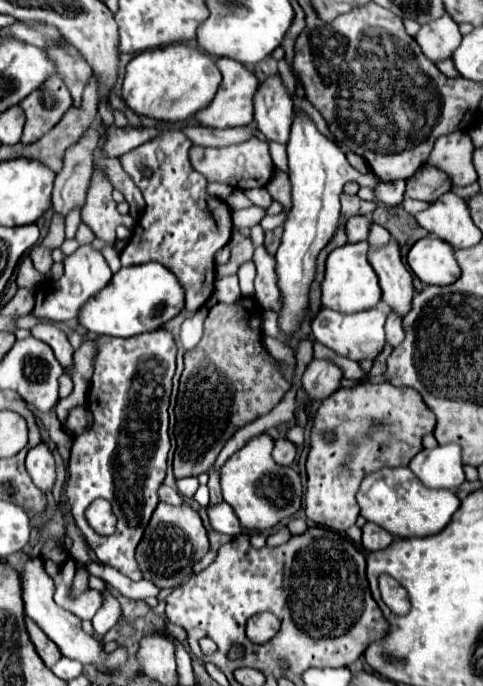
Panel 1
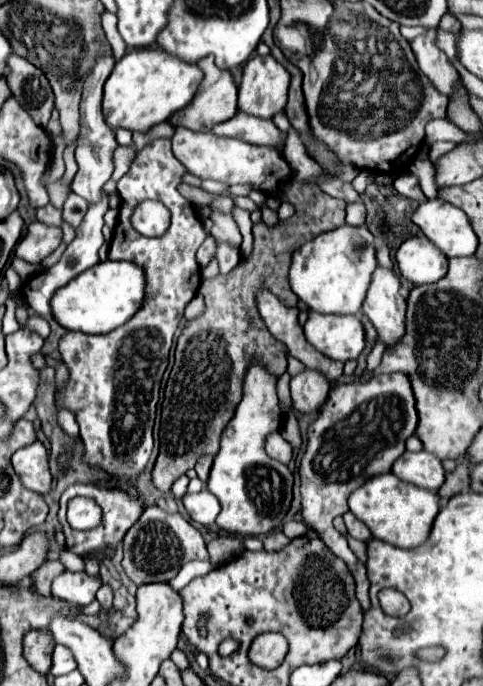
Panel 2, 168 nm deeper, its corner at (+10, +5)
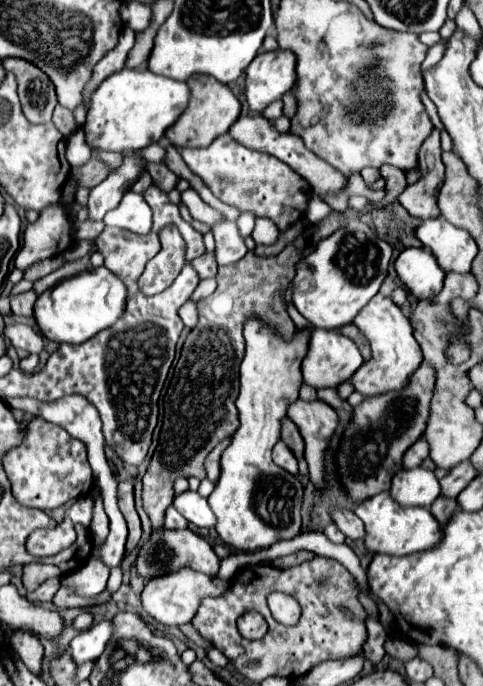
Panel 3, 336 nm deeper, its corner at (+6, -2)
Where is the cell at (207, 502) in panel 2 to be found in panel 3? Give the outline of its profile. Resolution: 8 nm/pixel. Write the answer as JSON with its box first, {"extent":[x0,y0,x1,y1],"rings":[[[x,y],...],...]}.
{"extent":[174,490,216,528],"rings":[[[186,490],[182,494],[178,494],[174,498],[174,508],[178,512],[182,512],[182,516],[196,524],[196,526],[204,526],[204,528],[212,528],[216,524],[216,516],[212,512],[212,508],[208,506],[208,500],[202,498],[198,492]]]}

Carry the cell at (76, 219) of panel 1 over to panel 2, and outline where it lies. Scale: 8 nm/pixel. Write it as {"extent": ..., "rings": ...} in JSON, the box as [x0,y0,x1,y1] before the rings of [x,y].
{"extent":[64,142,78,185],"rings":[[[74,142],[72,145],[66,147],[64,151],[64,161],[66,166],[66,171],[64,174],[64,183],[66,185],[71,185],[75,174],[78,171],[78,165],[75,160],[75,149],[77,147],[77,142]]]}

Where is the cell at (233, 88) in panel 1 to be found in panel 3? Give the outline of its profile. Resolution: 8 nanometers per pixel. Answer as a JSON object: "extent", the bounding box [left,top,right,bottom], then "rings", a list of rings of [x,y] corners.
{"extent":[166,74,240,148],"rings":[[[194,74],[188,80],[188,88],[190,88],[188,108],[180,114],[176,124],[172,124],[168,128],[166,138],[176,148],[184,148],[184,146],[204,148],[204,146],[210,146],[218,136],[226,134],[230,130],[230,126],[238,120],[238,116],[240,116],[240,102],[230,92],[228,86],[224,86],[224,84],[220,84],[214,78],[204,76],[204,74]]]}

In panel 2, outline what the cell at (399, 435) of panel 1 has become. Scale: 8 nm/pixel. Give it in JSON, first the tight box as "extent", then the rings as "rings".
{"extent":[300,375,418,611],"rings":[[[378,375],[366,383],[342,383],[334,387],[328,399],[320,405],[316,419],[308,425],[308,447],[300,463],[300,503],[302,519],[316,529],[322,541],[336,553],[356,579],[356,597],[364,611],[370,607],[366,565],[352,553],[342,533],[332,525],[332,519],[348,511],[348,495],[378,473],[388,473],[392,463],[406,451],[406,439],[416,433],[418,413],[414,407],[412,387],[406,375]]]}

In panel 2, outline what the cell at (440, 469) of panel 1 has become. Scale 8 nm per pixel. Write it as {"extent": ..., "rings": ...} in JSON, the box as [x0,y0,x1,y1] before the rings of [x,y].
{"extent":[392,451,446,491],"rings":[[[426,451],[402,453],[402,457],[396,459],[392,473],[406,483],[414,483],[430,491],[438,491],[446,477],[442,461],[434,453]]]}

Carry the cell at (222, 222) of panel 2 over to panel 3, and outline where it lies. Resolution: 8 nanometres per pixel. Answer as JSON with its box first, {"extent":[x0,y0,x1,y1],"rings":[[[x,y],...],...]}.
{"extent":[182,188,224,226],"rings":[[[188,188],[186,192],[182,192],[182,204],[188,208],[188,212],[190,212],[190,216],[192,216],[194,220],[206,222],[208,226],[214,226],[218,220],[224,218],[218,210],[210,208],[192,188]]]}

